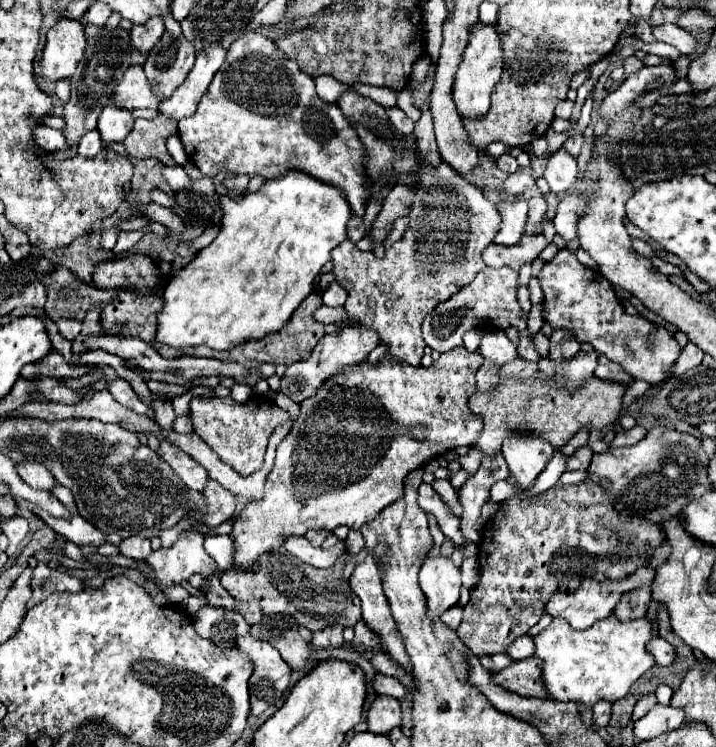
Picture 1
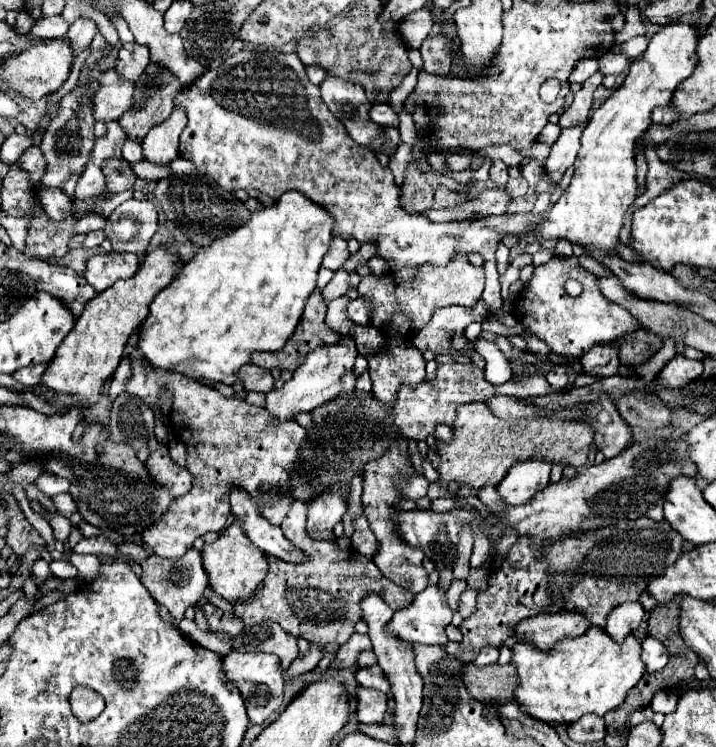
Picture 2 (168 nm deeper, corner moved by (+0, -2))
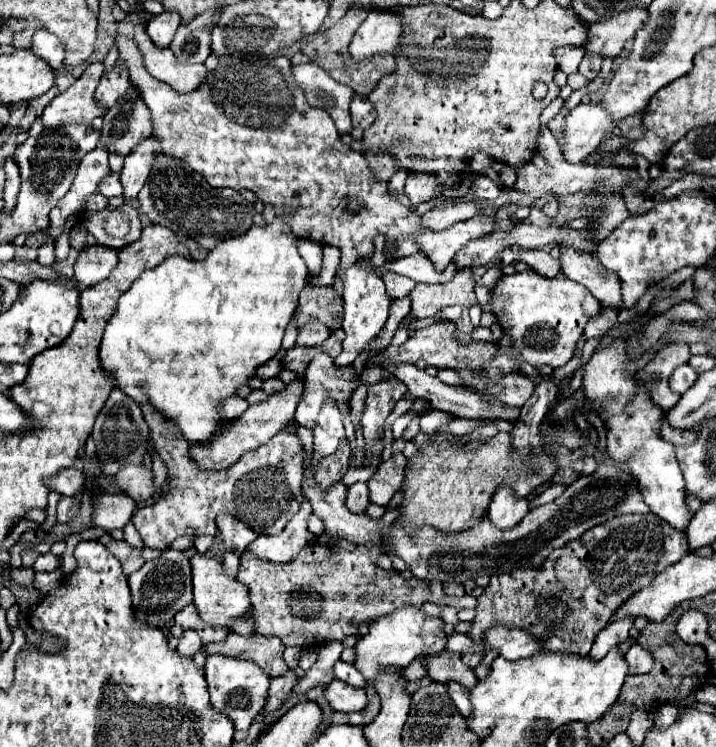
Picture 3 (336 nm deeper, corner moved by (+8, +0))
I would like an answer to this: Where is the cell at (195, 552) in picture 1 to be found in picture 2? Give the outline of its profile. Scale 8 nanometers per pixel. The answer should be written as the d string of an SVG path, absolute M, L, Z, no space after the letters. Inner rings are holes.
M196 549L186 551L186 555L182 555L180 559L164 559L158 555L148 557L146 561L142 561L140 581L148 589L152 599L170 611L170 615L174 617L174 623L180 623L184 619L184 611L190 605L200 603L202 593L208 587L208 577L200 563L200 551L196 551Z

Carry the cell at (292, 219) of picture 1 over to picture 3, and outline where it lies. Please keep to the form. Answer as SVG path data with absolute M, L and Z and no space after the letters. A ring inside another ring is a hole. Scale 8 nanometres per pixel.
M284 213L284 215L276 215L276 219L272 223L264 223L264 225L252 225L246 233L238 235L238 237L230 237L220 241L202 261L194 261L194 259L186 259L180 255L168 257L162 265L158 265L156 269L144 271L138 281L134 281L134 285L120 297L118 301L118 309L116 313L108 319L104 337L102 337L102 345L100 345L100 361L104 369L114 371L114 379L116 379L116 387L120 387L124 393L128 393L128 397L132 397L136 403L150 403L154 405L160 413L164 413L168 419L172 419L174 423L180 425L184 437L188 441L194 443L204 443L208 441L208 437L212 437L212 433L216 433L218 423L222 423L222 417L218 413L218 403L224 401L226 397L232 397L236 393L236 389L240 385L244 385L256 371L256 367L264 365L268 359L272 359L280 347L282 347L282 337L284 337L284 329L288 325L288 321L294 315L294 309L298 307L298 295L300 291L306 287L306 279L308 279L308 269L304 259L298 253L298 241L300 237L296 237L292 233L292 223L294 215L292 213Z

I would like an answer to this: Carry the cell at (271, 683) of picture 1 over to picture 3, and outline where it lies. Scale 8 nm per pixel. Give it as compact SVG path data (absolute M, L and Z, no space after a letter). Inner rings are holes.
M210 655L208 665L204 665L204 673L208 673L208 691L214 709L232 717L238 731L246 731L252 725L254 717L260 715L266 705L270 685L270 677L266 675L266 671L260 669L260 665L256 665L254 661Z

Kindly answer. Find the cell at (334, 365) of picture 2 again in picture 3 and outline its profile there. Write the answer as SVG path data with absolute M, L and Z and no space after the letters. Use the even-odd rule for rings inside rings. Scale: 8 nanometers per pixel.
M294 379L286 385L286 389L270 395L266 401L250 405L242 415L226 425L220 425L220 429L216 431L216 435L208 441L208 443L200 443L200 445L192 445L190 447L190 455L192 459L202 467L202 469L224 469L232 463L236 463L240 459L242 453L252 451L264 443L268 443L282 427L284 423L288 423L294 417L294 411L300 403L304 395L304 379Z

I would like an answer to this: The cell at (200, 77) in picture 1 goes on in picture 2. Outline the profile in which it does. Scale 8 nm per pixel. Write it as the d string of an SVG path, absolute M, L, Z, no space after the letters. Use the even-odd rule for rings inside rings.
M176 107L164 123L152 127L152 131L148 131L148 135L144 137L142 141L144 159L154 165L166 165L174 161L178 157L178 137L184 125L186 113L180 107Z

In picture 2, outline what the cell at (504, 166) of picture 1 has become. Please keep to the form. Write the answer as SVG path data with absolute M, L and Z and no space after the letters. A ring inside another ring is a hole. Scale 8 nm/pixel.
M494 161L492 169L490 169L490 181L498 189L506 189L506 183L508 183L508 167L502 161Z

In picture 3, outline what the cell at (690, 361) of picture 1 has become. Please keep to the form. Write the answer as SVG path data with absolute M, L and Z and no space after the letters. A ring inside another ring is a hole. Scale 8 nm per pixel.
M684 363L676 367L674 373L670 375L670 389L674 393L686 393L694 385L696 379L698 379L698 373L688 363Z

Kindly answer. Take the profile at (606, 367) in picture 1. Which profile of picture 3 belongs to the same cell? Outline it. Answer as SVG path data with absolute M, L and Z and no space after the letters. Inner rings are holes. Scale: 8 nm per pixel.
M662 417L662 429L660 429L660 437L672 445L688 445L696 439L696 431L682 431L676 429L668 423L666 417Z

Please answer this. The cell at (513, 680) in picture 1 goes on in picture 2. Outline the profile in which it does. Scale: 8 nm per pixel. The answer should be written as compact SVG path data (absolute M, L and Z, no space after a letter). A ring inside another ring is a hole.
M468 663L462 667L462 679L474 699L512 699L516 687L516 667L512 665L486 665L476 667Z

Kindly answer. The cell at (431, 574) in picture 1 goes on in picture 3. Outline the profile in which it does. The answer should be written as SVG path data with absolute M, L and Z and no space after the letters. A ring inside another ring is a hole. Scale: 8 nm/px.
M402 605L400 609L378 617L370 623L368 635L364 635L356 643L356 667L360 673L364 673L366 681L372 683L380 667L388 665L400 665L408 667L416 657L420 655L432 655L446 649L446 633L444 633L444 621L440 617L426 615L420 607L414 605Z

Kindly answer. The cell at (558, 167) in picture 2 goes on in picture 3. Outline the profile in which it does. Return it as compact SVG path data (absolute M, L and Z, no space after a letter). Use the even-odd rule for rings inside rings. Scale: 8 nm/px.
M580 103L566 115L564 125L564 143L562 153L568 163L580 163L588 157L588 153L596 151L600 145L600 137L604 137L604 129L608 129L608 113L600 109L598 103Z

